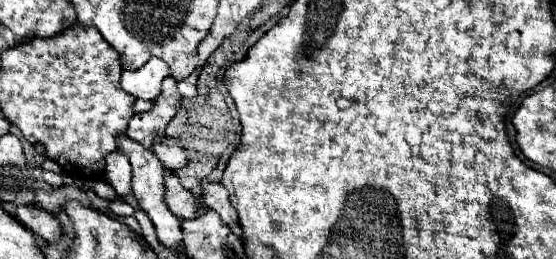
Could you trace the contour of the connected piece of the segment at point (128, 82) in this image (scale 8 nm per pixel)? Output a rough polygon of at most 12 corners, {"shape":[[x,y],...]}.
{"shape":[[159,58],[121,74],[121,88],[135,98],[135,112],[147,112],[171,74]]}

